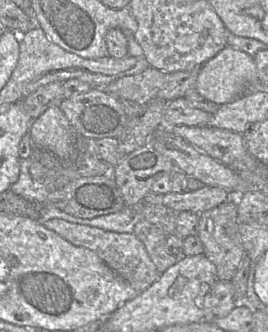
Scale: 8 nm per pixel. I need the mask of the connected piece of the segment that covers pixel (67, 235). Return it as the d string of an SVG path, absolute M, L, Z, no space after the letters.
M57 218L49 219L43 225L58 233L73 245L83 246L94 251L113 271L125 279L139 293L151 286L161 275L151 260L145 245L133 232L107 231Z

